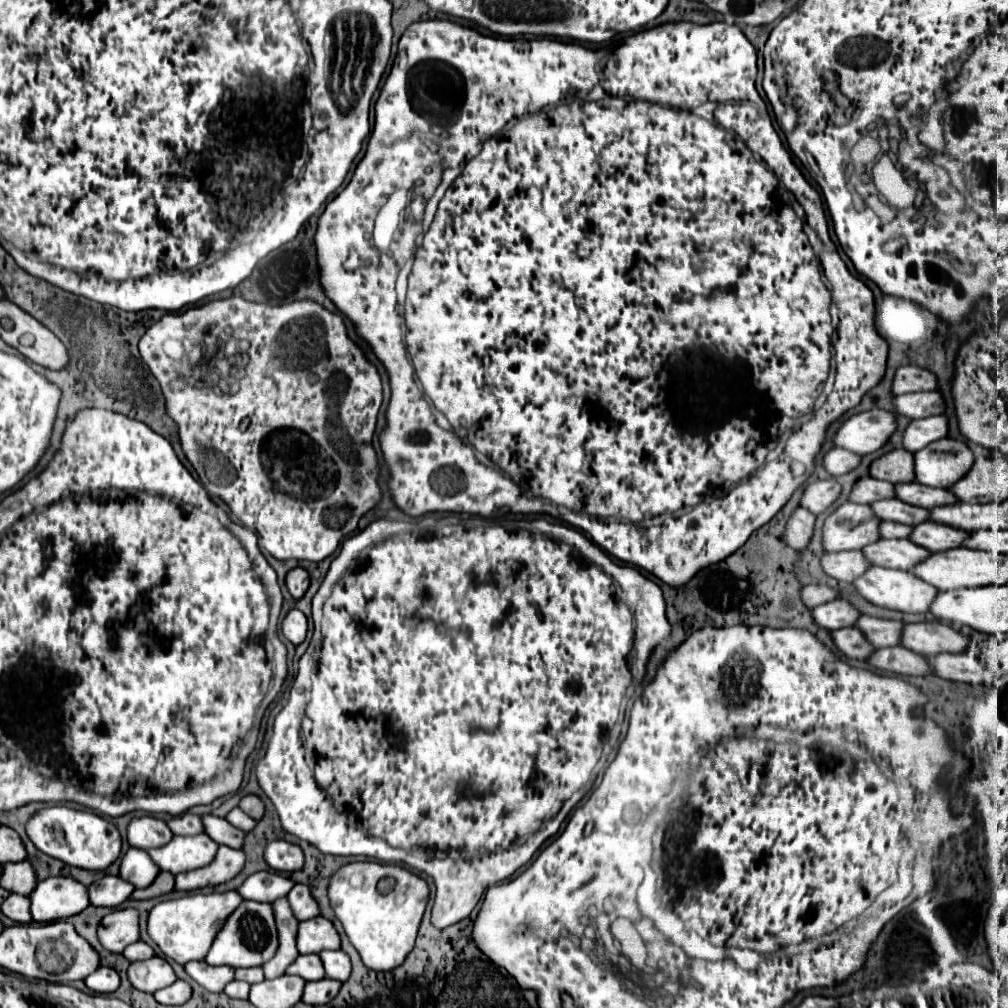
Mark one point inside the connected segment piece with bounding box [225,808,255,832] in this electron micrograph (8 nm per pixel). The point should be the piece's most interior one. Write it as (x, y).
(238, 818)

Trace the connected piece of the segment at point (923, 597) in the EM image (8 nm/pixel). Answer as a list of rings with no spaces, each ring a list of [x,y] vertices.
[[[879,566],[867,568],[867,572],[853,582],[853,586],[859,592],[859,596],[863,596],[867,602],[881,608],[889,608],[889,610],[899,610],[899,612],[927,612],[929,604],[933,602],[937,594],[935,588],[911,576],[911,572],[893,570],[893,568],[889,570],[889,568],[879,568]]]

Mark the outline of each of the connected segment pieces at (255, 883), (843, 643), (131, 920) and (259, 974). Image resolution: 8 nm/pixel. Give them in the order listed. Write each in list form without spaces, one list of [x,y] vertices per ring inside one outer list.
[[[255,872],[237,888],[237,892],[247,900],[273,902],[281,896],[287,896],[293,884],[295,882],[291,878],[277,872]]]
[[[839,628],[829,632],[833,644],[839,648],[839,652],[843,652],[847,658],[857,658],[857,660],[865,660],[871,656],[871,652],[875,650],[857,628]]]
[[[133,908],[109,912],[97,928],[97,938],[109,952],[123,952],[125,946],[139,940],[139,912]]]
[[[239,968],[239,970],[235,970],[235,978],[255,984],[255,982],[263,980],[263,970],[261,968]]]

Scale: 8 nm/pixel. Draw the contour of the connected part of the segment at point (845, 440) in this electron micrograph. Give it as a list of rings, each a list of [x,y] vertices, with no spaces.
[[[887,410],[859,412],[833,434],[833,444],[859,456],[879,450],[895,430],[895,414]]]

